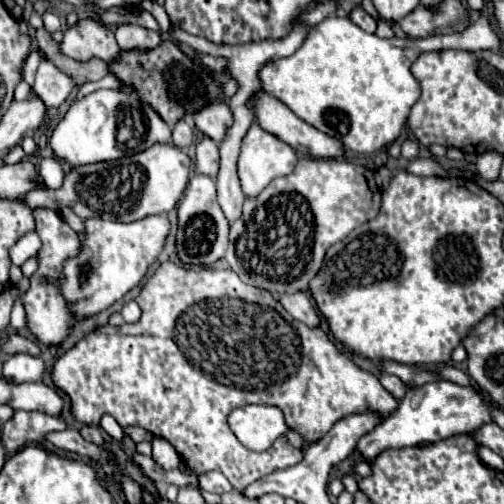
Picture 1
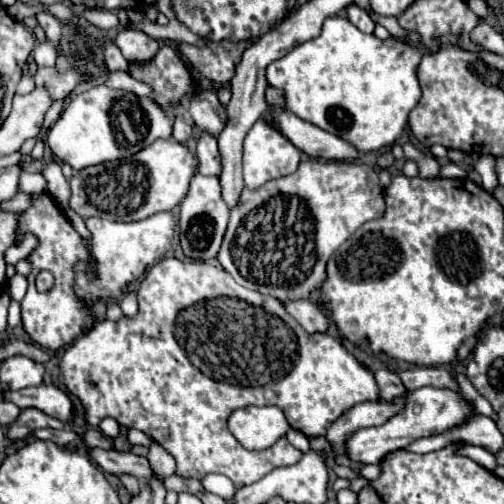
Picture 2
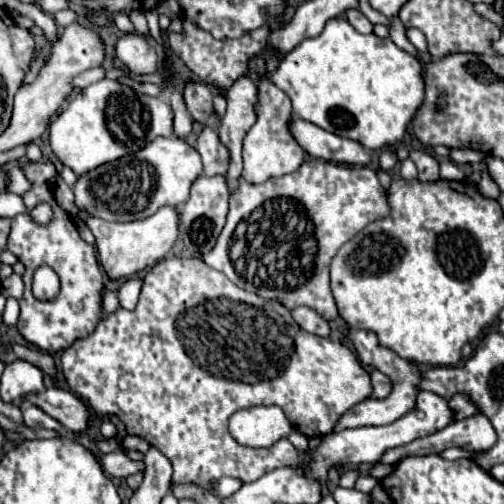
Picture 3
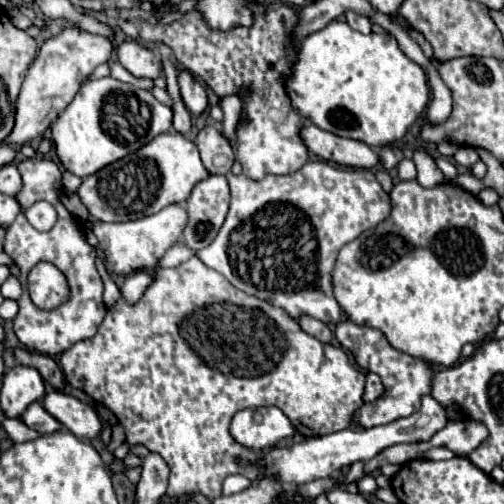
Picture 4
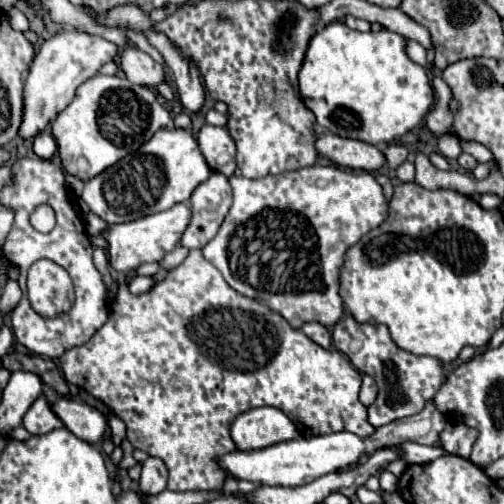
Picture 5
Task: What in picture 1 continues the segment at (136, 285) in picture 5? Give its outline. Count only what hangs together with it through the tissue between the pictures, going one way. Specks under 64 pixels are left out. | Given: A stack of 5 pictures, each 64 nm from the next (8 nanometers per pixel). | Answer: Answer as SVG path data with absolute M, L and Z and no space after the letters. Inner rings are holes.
M134 300L126 302L126 304L122 306L122 316L124 316L126 322L136 322L136 320L140 318L140 306L138 306Z

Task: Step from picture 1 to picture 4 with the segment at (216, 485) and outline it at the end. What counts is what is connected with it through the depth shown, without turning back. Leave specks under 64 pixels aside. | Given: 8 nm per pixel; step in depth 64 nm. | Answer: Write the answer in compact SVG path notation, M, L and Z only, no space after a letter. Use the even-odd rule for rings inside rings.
M230 476L224 480L224 494L236 494L236 492L242 492L250 486L252 482L246 480L244 476Z

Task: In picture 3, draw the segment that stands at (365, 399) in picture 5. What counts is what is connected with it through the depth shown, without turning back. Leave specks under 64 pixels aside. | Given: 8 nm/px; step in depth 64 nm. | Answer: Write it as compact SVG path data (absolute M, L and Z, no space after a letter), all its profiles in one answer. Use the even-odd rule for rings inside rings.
M372 370L370 380L372 380L372 394L370 394L370 398L386 398L390 394L390 378L388 376L384 376L378 370Z

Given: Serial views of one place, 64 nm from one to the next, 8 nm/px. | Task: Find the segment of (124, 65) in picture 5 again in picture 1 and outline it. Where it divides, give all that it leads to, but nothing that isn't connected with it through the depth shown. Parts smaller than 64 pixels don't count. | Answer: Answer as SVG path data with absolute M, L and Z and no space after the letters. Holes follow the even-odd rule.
M120 24L116 28L116 42L122 50L146 52L160 44L160 34L134 24Z

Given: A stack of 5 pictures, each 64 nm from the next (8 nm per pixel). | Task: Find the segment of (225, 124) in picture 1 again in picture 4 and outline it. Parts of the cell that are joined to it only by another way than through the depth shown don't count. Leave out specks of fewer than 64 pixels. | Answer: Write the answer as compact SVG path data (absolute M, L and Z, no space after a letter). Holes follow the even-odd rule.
M178 68L178 84L180 84L180 94L184 106L200 116L208 108L208 98L206 98L206 88L184 68Z

